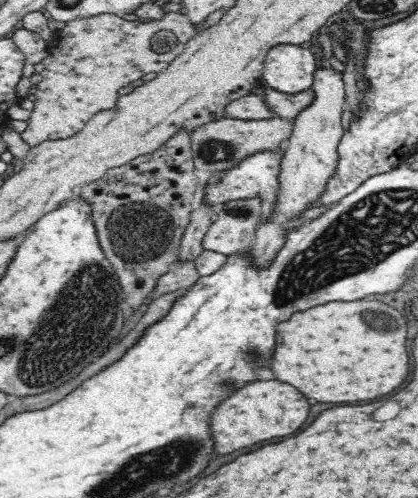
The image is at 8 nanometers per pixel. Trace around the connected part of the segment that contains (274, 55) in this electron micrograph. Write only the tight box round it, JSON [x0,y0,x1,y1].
[261,44,316,94]

